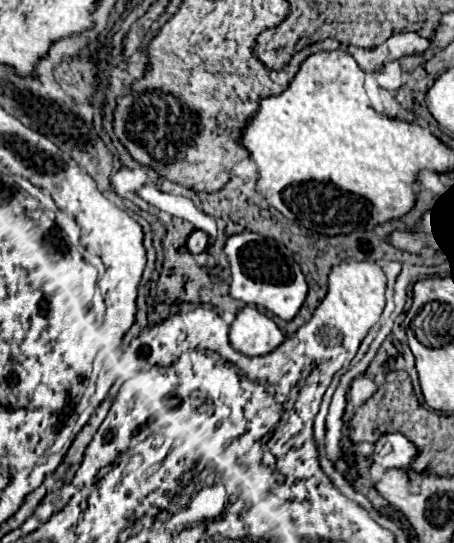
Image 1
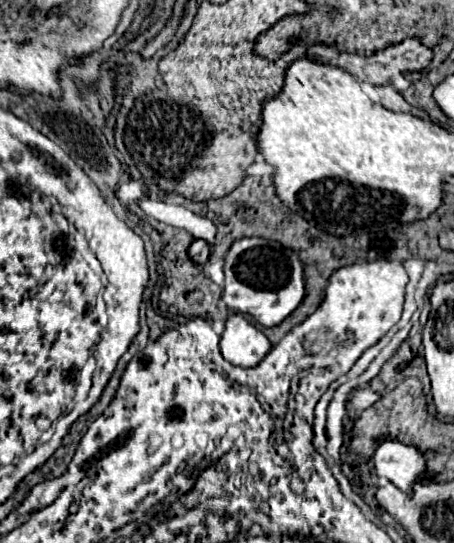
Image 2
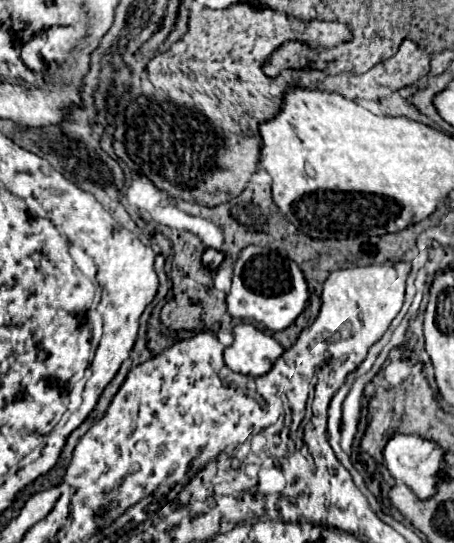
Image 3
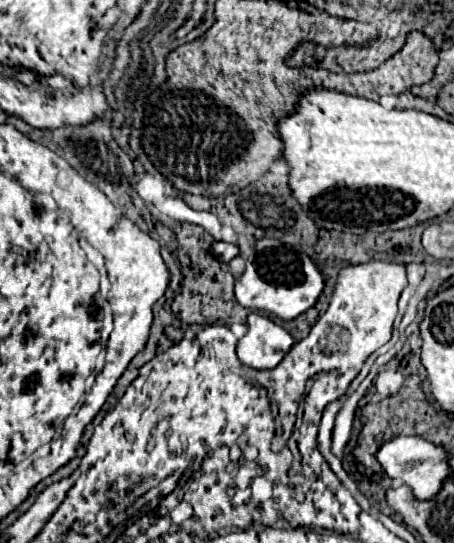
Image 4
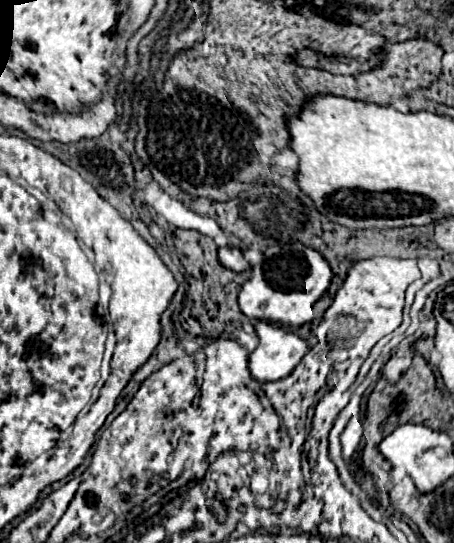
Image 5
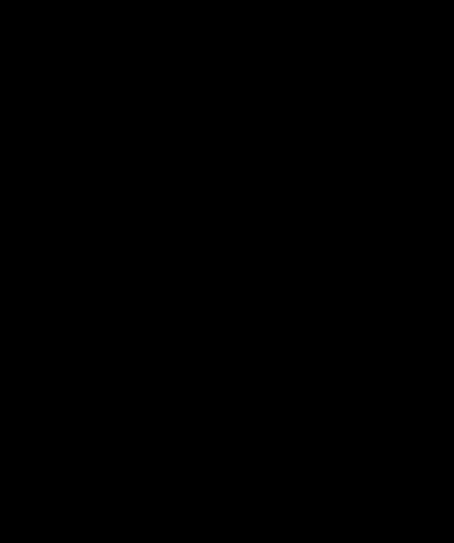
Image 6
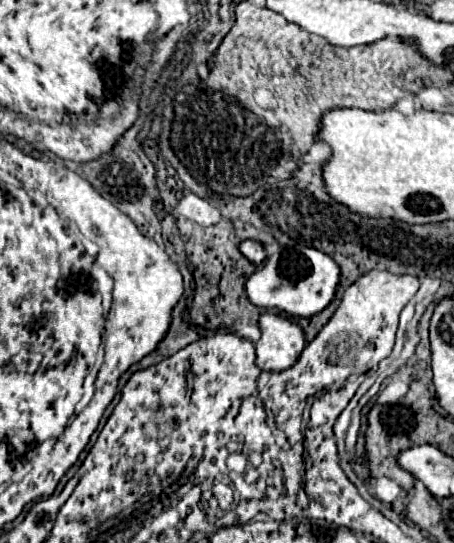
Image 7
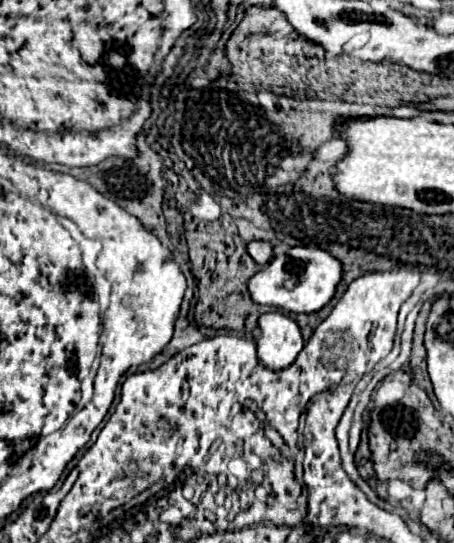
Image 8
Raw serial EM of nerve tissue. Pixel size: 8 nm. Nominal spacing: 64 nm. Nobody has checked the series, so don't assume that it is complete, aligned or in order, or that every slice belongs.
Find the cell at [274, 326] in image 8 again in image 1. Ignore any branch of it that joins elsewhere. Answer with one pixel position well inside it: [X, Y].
[254, 334]

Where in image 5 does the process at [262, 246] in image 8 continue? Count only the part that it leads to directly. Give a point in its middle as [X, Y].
[233, 259]

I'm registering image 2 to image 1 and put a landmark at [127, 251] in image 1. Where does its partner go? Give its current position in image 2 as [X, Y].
[125, 259]

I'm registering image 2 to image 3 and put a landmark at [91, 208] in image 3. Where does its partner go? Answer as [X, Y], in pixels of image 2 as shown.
[98, 204]

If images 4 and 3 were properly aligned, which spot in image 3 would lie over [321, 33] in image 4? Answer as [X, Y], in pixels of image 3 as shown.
[312, 44]

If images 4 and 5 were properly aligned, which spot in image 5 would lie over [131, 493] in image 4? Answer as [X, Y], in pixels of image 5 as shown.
[140, 493]

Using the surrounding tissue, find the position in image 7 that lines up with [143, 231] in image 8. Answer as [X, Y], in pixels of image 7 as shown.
[141, 236]

